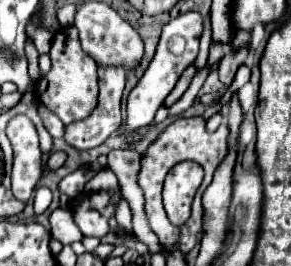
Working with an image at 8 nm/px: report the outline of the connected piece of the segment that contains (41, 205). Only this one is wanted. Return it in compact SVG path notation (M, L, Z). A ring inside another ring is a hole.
M39 187L34 196L34 212L36 215L42 214L51 204L53 194L46 187Z

